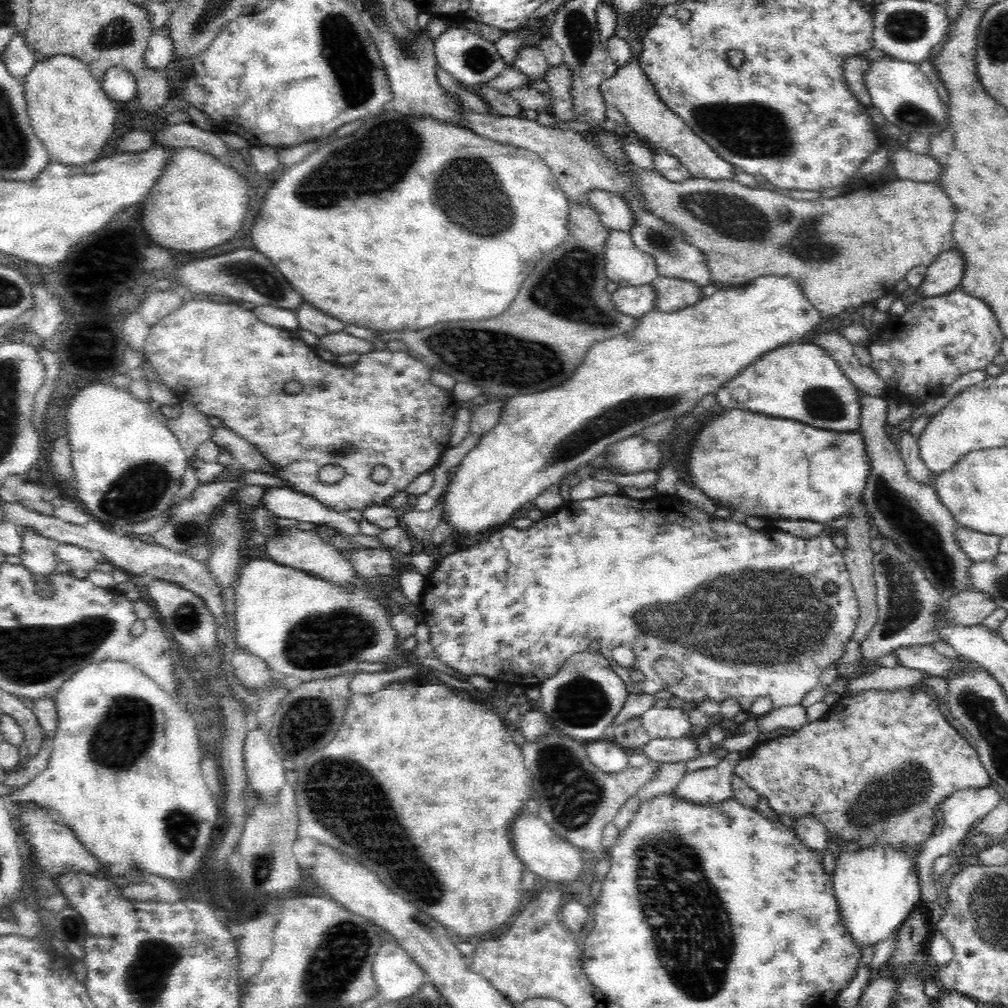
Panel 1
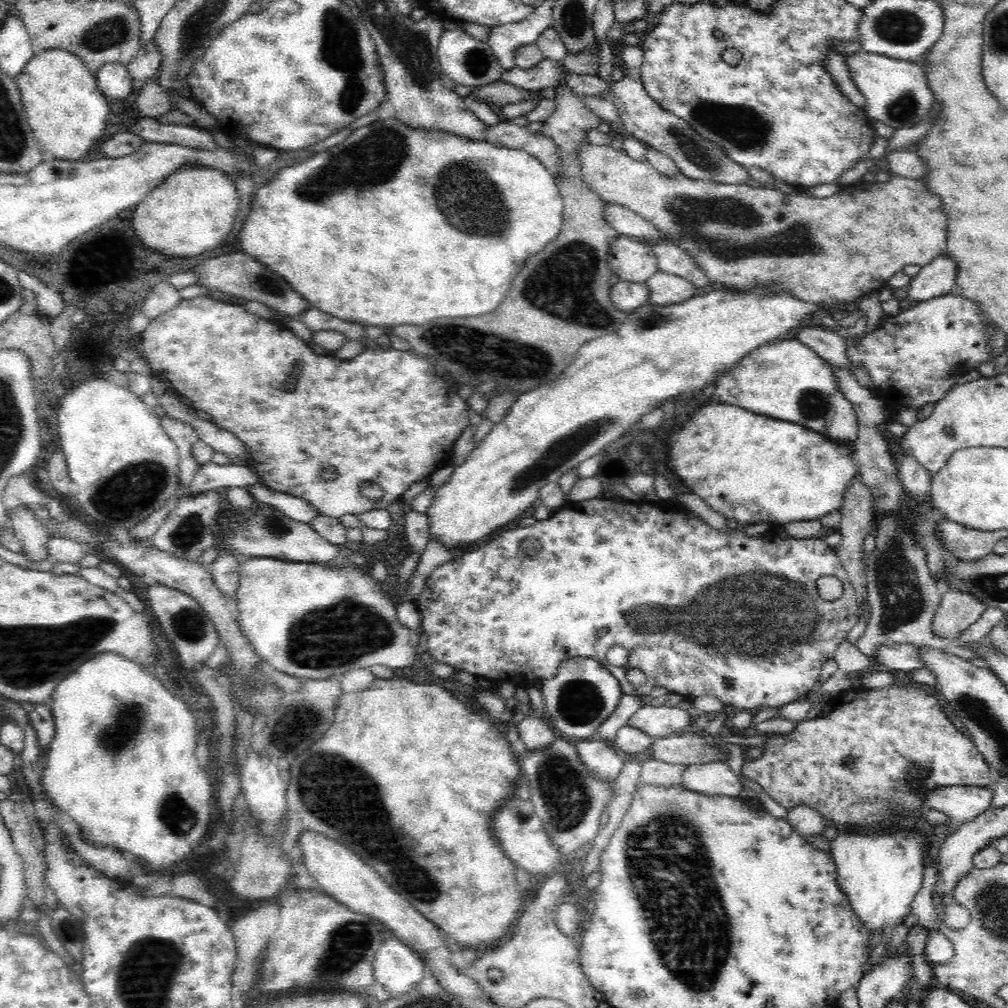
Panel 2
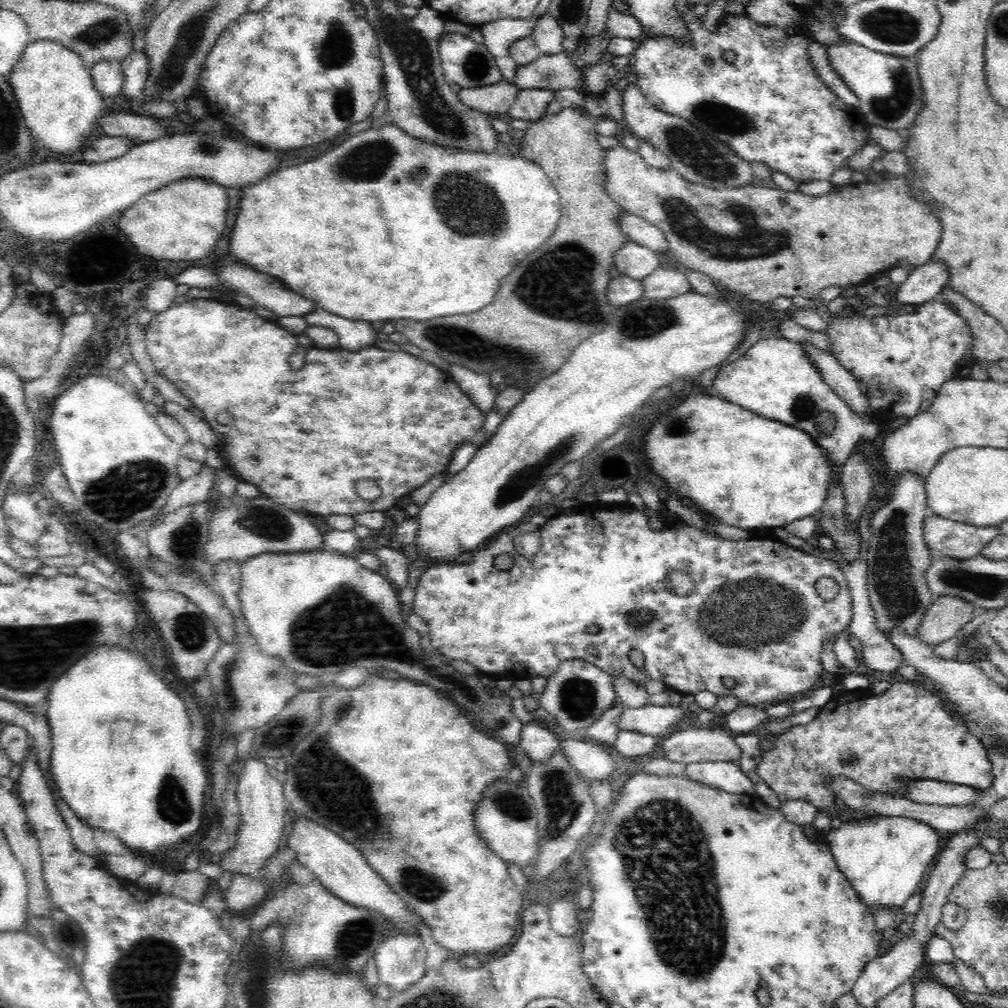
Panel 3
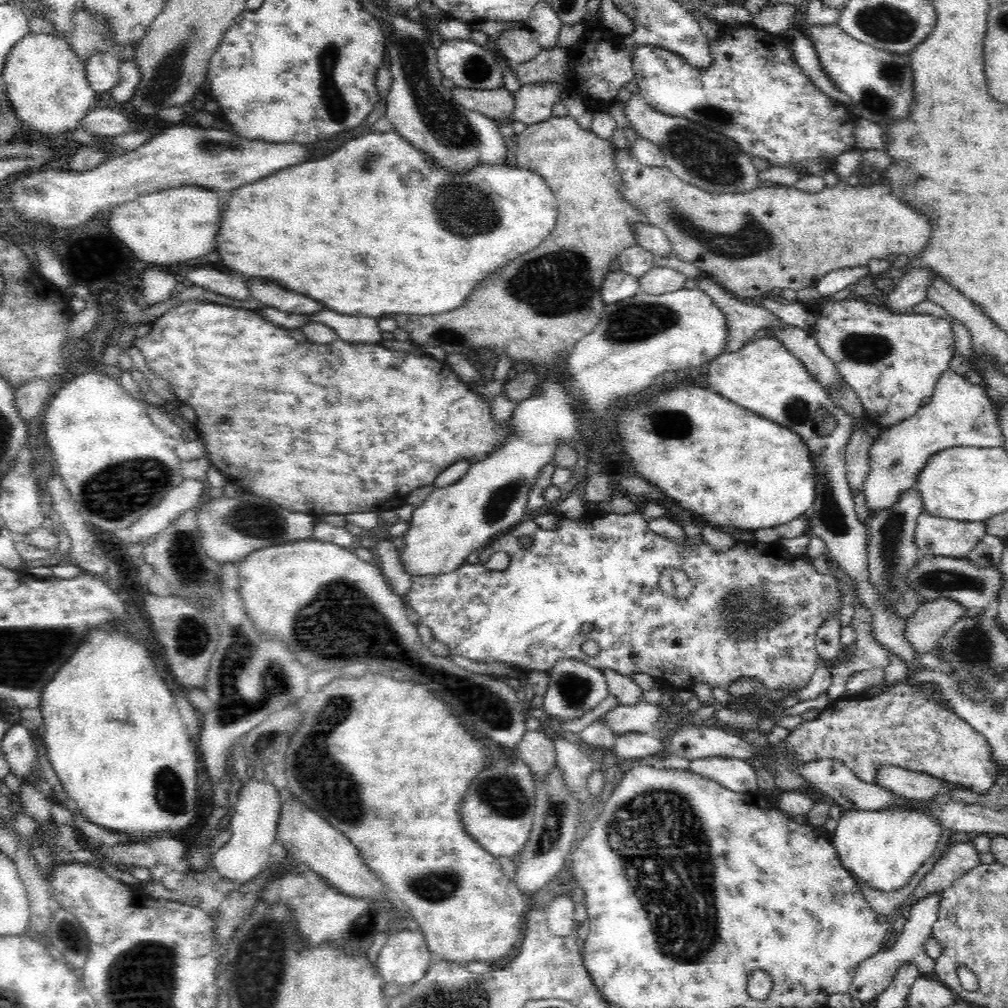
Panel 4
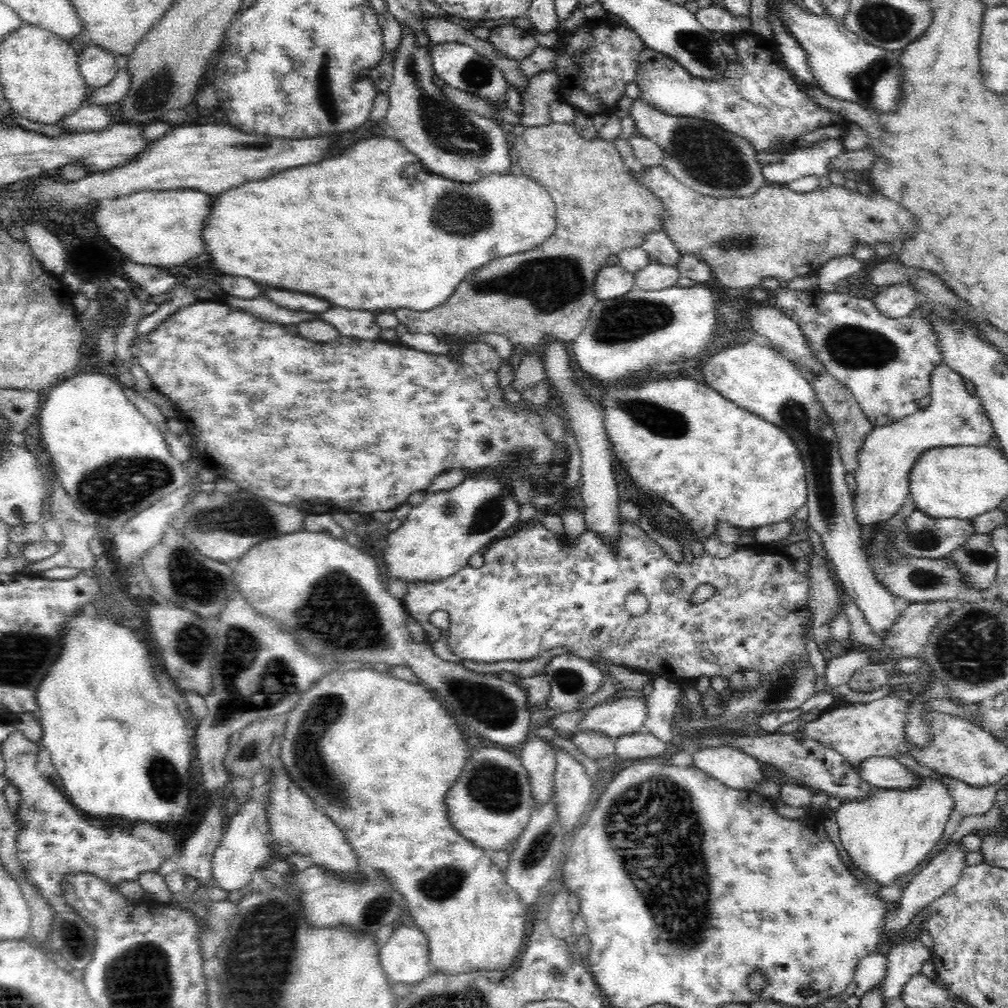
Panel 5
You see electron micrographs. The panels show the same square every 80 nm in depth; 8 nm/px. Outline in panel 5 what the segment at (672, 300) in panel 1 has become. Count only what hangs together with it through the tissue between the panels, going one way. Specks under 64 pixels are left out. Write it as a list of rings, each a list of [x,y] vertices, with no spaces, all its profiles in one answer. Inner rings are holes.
[[[650,262],[634,274],[634,289],[640,291],[660,291],[676,287],[680,272],[676,266]]]

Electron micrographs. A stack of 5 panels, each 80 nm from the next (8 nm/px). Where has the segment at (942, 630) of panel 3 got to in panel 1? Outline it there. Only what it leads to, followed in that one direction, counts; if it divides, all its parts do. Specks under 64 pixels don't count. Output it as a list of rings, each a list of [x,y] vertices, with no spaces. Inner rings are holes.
[[[970,587],[945,602],[947,624],[960,624],[961,626],[976,626],[982,623],[996,608],[996,601],[988,594]]]

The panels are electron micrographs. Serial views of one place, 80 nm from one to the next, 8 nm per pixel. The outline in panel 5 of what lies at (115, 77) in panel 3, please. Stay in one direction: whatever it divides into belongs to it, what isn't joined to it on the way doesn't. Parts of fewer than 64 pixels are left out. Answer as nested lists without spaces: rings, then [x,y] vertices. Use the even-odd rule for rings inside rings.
[[[90,44],[79,55],[80,73],[90,90],[112,83],[119,69],[116,55],[98,45]]]

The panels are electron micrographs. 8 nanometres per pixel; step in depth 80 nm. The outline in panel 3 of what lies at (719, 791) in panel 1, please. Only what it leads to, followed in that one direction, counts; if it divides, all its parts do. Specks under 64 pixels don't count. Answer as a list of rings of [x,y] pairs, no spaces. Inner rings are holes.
[[[734,762],[691,763],[685,769],[685,776],[694,782],[713,786],[724,792],[740,795],[755,795],[754,775],[745,774]]]

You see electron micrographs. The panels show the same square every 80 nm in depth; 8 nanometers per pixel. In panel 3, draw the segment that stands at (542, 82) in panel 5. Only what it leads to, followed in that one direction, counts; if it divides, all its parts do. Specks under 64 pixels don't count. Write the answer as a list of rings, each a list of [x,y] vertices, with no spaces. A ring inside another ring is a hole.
[[[520,89],[507,118],[522,119],[533,123],[544,116],[546,107],[552,99],[554,99],[554,90]]]

